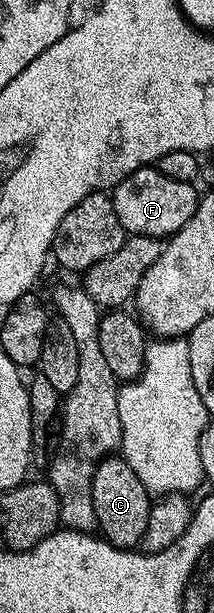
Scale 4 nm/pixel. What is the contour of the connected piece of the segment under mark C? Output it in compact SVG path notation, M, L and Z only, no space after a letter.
M110 455L97 464L91 479L91 500L95 502L95 519L100 536L116 549L136 550L147 531L151 494L143 487L139 475L131 471L124 457Z

